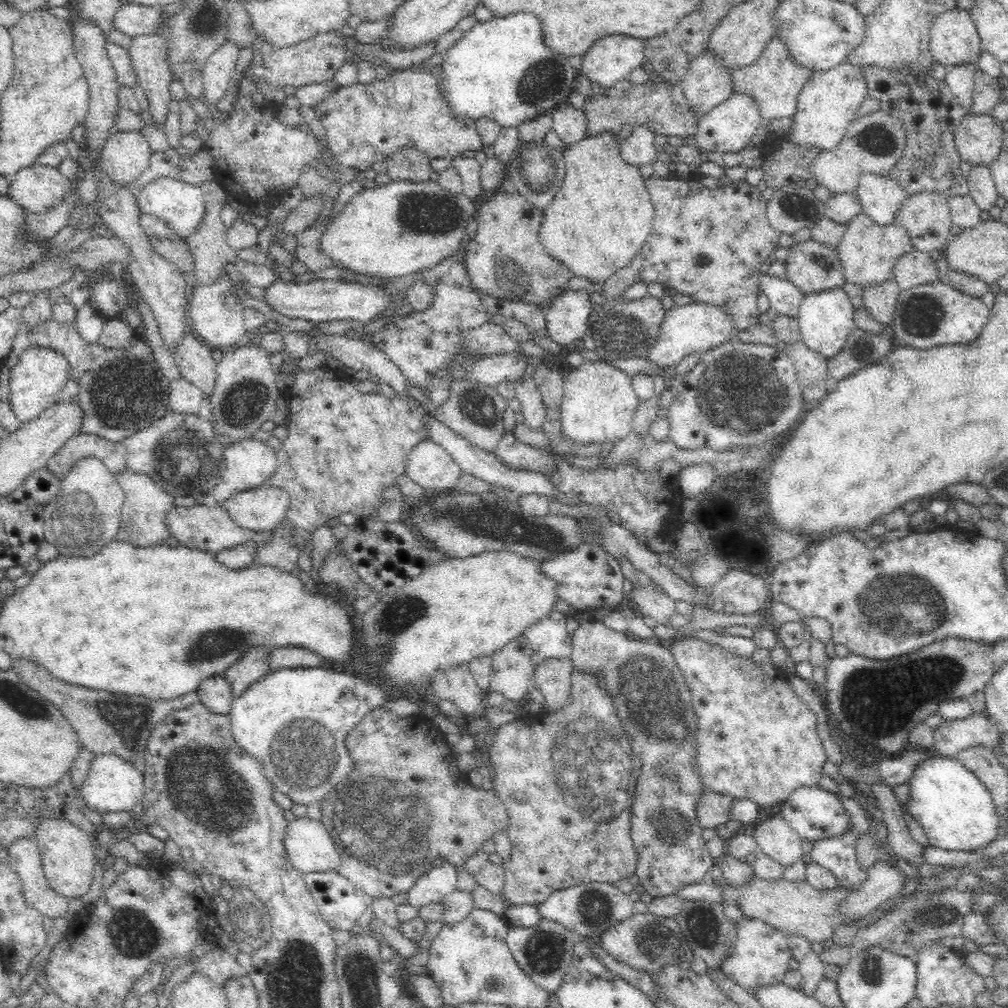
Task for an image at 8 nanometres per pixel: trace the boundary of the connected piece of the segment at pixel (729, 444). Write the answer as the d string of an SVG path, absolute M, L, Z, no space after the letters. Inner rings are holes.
M734 338L700 353L698 362L676 380L673 400L667 410L670 438L681 449L710 447L717 451L730 450L742 445L760 444L772 434L785 435L800 421L808 408L803 399L793 360L769 344L744 342Z

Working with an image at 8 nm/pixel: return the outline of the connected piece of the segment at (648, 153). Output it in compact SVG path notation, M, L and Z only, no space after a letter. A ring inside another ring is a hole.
M648 125L636 127L632 134L621 142L621 155L626 162L638 167L653 165L659 158L663 158L662 149L656 148L656 133Z

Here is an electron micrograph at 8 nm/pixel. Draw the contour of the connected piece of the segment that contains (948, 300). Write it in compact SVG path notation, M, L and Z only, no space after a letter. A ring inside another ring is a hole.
M938 280L901 290L891 324L898 344L928 348L972 342L981 334L988 321L988 306L980 298L964 294L945 280Z

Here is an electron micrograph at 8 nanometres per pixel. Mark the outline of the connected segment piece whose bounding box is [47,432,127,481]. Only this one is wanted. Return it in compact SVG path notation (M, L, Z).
M80 432L69 438L56 454L47 460L47 467L62 481L78 458L97 456L116 473L126 468L126 455L127 450L122 441L112 442L96 433Z

